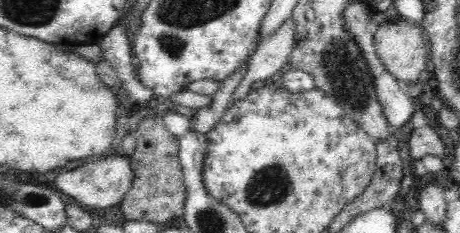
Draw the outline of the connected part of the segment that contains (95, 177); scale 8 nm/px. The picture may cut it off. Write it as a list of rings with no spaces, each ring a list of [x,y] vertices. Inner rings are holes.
[[[110,156],[96,162],[80,162],[76,168],[66,168],[58,180],[55,188],[60,192],[72,196],[75,202],[90,208],[110,208],[119,205],[124,195],[131,190],[134,173],[128,156]]]

